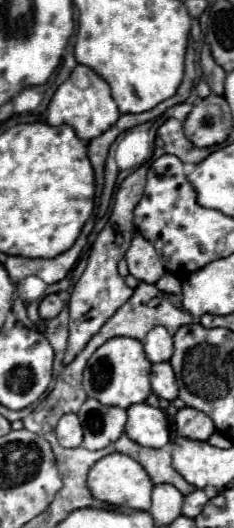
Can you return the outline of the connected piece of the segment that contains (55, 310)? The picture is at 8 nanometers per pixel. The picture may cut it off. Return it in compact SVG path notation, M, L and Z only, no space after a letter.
M49 294L49 296L45 296L43 300L41 300L41 304L39 304L39 316L41 316L41 320L51 320L51 318L55 318L61 310L63 310L63 300L57 296L57 294Z

